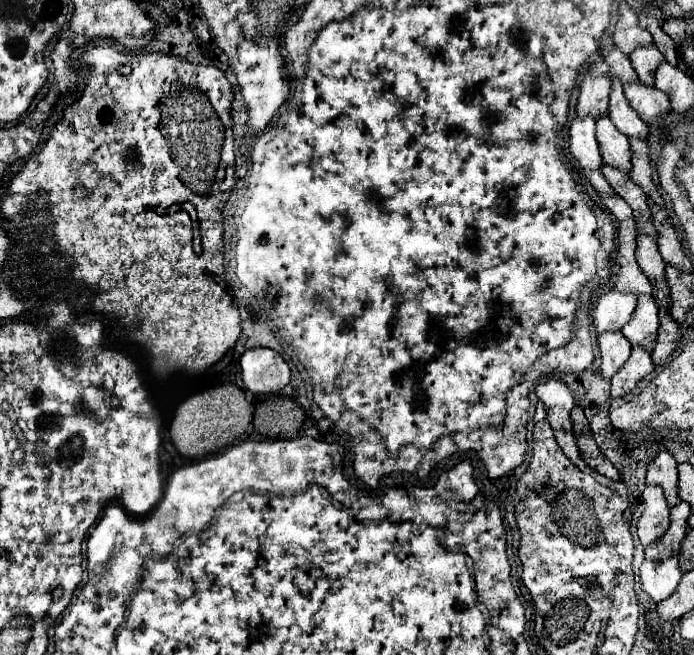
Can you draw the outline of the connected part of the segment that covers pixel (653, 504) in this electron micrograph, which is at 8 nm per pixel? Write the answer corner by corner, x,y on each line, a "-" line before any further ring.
646,485
642,499
644,499
644,513
638,519
636,533
642,545
650,545
666,533
670,525
670,507
664,499
662,487
658,485

